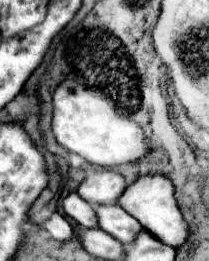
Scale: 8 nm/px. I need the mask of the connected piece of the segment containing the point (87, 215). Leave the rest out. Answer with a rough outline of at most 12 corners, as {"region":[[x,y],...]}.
{"region":[[77,192],[63,200],[63,210],[81,228],[99,228],[95,208]]}

